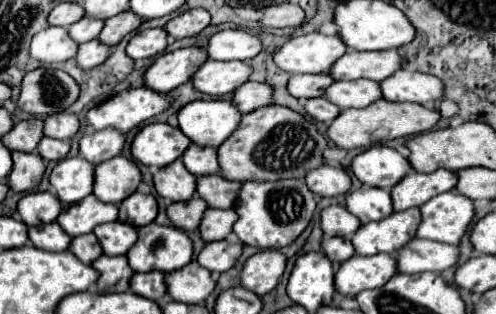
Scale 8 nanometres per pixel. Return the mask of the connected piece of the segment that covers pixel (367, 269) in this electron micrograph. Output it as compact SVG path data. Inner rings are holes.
M393 254L353 256L335 274L335 288L345 296L357 296L363 290L381 288L397 274L397 258Z

